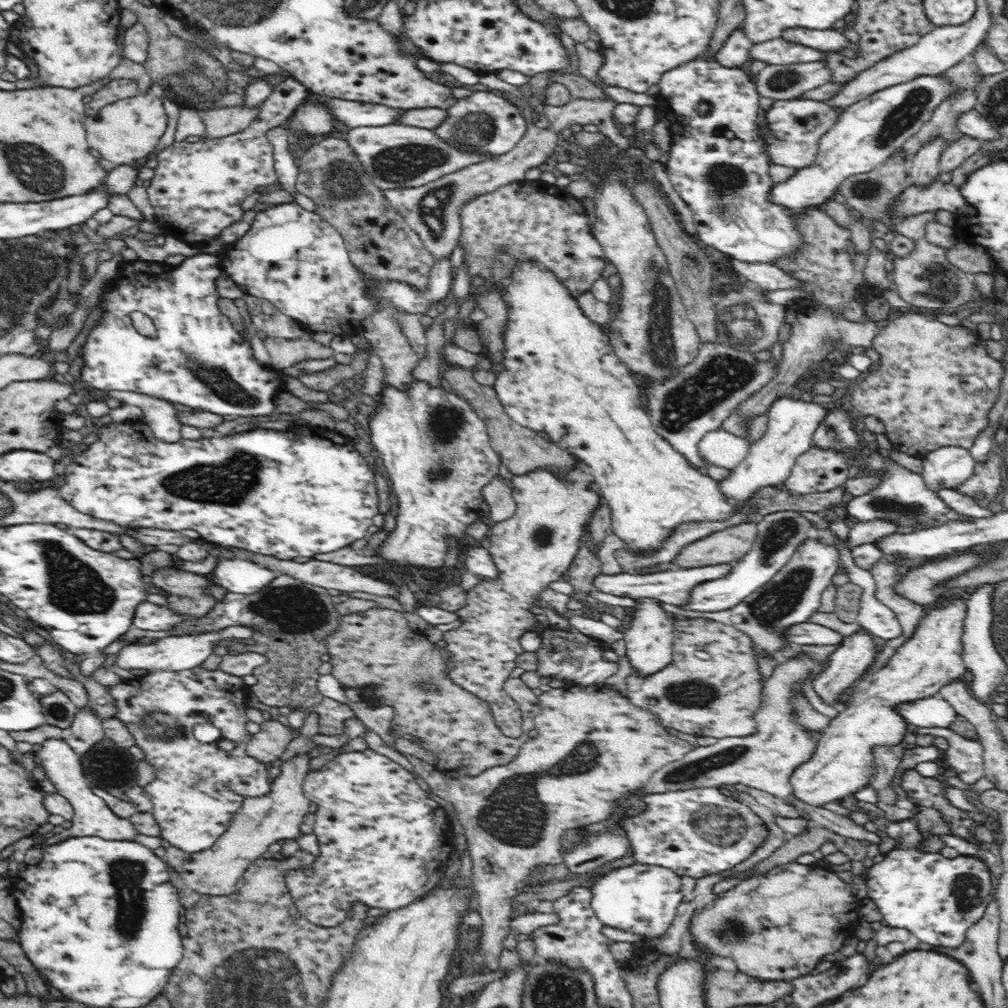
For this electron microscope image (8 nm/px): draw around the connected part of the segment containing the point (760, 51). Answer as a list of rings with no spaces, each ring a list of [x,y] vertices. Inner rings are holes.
[[[777,36],[774,40],[754,43],[753,47],[749,50],[750,59],[758,60],[758,62],[766,62],[768,65],[818,62],[828,56],[828,54],[830,52],[822,52],[803,44],[788,42],[781,36]]]

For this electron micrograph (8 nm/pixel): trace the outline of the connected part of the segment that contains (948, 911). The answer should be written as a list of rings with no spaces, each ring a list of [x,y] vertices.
[[[884,814],[883,817],[878,817],[875,820],[875,823],[879,830],[885,832],[885,837],[888,836],[887,838],[897,840],[897,843],[894,847],[892,847],[892,849],[884,853],[885,857],[881,862],[868,863],[867,878],[865,879],[868,886],[867,896],[876,903],[876,907],[878,907],[881,915],[883,916],[883,924],[894,928],[905,928],[910,931],[910,933],[912,933],[918,941],[928,943],[935,946],[939,950],[944,950],[949,953],[953,950],[953,948],[960,946],[960,944],[965,941],[967,930],[973,924],[976,924],[982,916],[984,916],[984,912],[987,912],[986,908],[988,908],[988,904],[992,902],[992,894],[994,893],[995,885],[992,882],[992,876],[988,867],[986,867],[986,864],[981,859],[974,857],[974,855],[959,855],[955,858],[946,858],[940,853],[940,851],[928,852],[920,849],[920,844],[922,844],[923,839],[926,837],[924,834],[920,833],[916,822],[913,822],[910,819],[892,821],[890,819],[886,819],[886,815]]]

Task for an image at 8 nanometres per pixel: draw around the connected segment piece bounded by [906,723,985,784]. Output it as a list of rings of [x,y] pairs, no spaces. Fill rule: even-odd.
[[[913,724],[906,726],[906,734],[930,734],[948,741],[946,762],[956,771],[957,776],[966,784],[976,784],[985,775],[983,766],[983,746],[979,740],[964,738],[949,728],[918,728]]]

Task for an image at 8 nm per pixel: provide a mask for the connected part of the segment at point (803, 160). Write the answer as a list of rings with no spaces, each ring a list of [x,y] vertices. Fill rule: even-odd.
[[[775,100],[772,108],[766,112],[765,120],[760,126],[760,137],[766,143],[767,156],[771,164],[788,166],[800,170],[812,166],[820,150],[820,137],[836,124],[842,108],[833,108],[827,101],[820,100]]]

